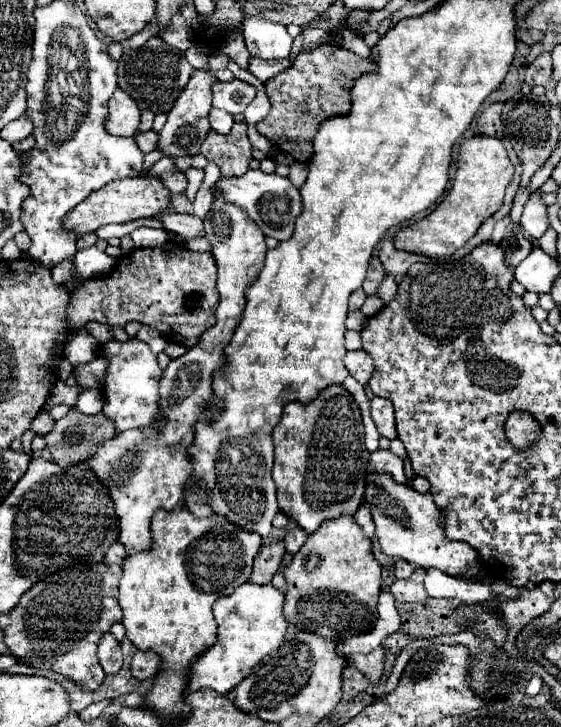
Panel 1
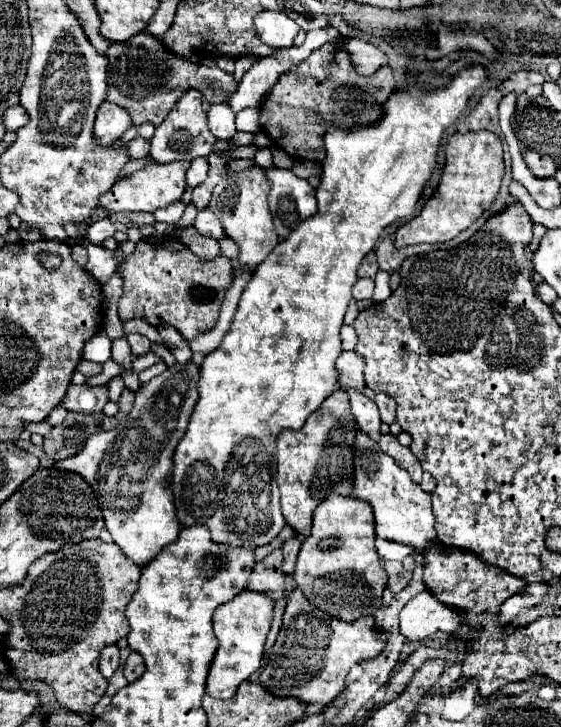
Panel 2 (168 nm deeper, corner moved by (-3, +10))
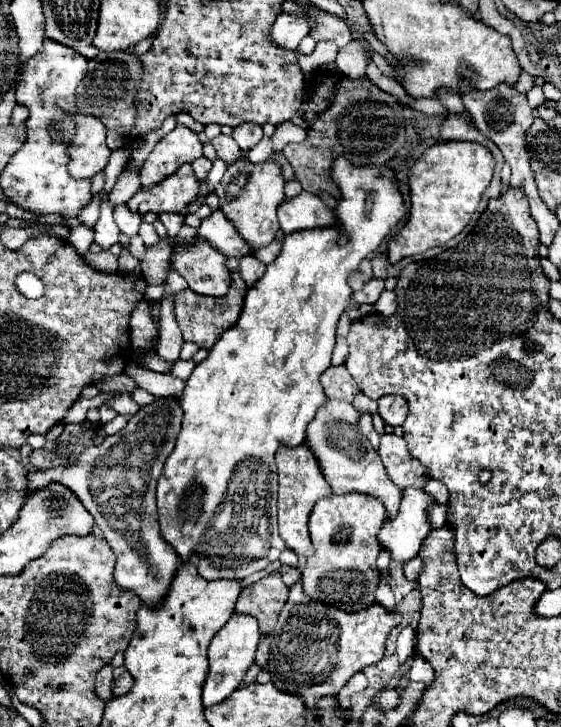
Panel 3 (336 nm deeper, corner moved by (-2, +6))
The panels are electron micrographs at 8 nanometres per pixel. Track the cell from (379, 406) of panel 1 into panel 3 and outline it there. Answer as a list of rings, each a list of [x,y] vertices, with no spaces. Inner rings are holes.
[[[393,394],[393,396],[383,396],[377,400],[379,402],[379,414],[383,418],[385,424],[389,426],[401,426],[405,422],[405,416],[407,416],[407,402]]]

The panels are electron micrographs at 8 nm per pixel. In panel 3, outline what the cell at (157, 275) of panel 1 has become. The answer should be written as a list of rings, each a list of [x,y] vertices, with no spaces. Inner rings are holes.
[[[233,272],[229,292],[225,296],[219,296],[219,298],[201,296],[201,294],[189,290],[189,288],[177,292],[175,294],[175,320],[177,320],[177,324],[183,332],[183,340],[185,342],[195,342],[199,348],[209,350],[217,342],[217,338],[237,322],[239,312],[243,308],[245,292],[247,292],[247,284],[245,284],[245,280],[241,278],[239,272]]]

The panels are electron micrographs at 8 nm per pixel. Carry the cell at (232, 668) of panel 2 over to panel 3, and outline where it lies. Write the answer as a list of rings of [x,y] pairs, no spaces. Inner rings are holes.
[[[237,612],[213,636],[209,644],[209,674],[203,684],[203,706],[213,706],[217,702],[223,702],[239,688],[249,666],[255,662],[255,650],[257,650],[259,638],[261,638],[261,632],[259,632],[257,618],[251,614],[237,614]]]

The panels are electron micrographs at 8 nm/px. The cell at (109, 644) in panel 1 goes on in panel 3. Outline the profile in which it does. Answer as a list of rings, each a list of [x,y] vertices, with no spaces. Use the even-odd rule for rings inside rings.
[[[107,664],[97,672],[95,678],[95,690],[97,694],[101,694],[101,698],[113,698],[113,690],[111,690],[111,682],[113,682],[113,666]]]

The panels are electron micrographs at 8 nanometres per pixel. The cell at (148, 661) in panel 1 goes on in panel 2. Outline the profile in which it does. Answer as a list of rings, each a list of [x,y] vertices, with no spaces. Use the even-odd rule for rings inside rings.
[[[132,652],[126,660],[126,666],[124,666],[124,678],[128,682],[134,682],[142,676],[142,672],[144,672],[144,660],[136,652]]]

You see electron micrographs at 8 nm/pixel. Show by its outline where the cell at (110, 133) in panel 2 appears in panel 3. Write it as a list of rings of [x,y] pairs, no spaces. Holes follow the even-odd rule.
[[[77,114],[77,134],[69,148],[69,170],[77,178],[93,178],[107,166],[111,150],[105,144],[107,128],[99,118]]]

